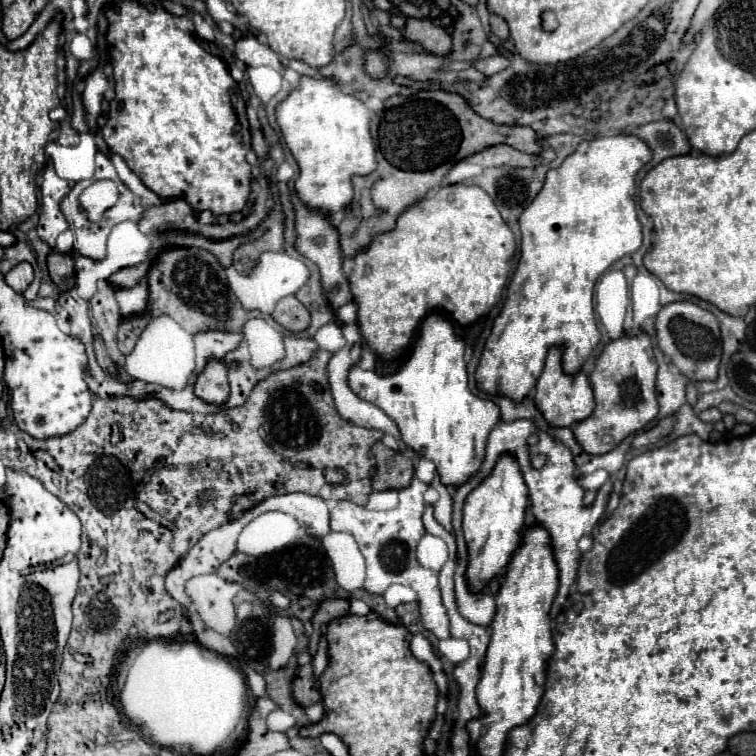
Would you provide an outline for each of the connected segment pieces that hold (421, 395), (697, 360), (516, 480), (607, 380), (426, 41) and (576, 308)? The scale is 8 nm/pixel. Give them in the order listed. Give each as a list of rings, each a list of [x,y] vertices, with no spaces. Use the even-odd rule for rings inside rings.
[[[432,314],[424,320],[412,356],[396,374],[378,376],[376,372],[352,366],[348,386],[358,398],[376,404],[396,422],[402,440],[416,454],[436,464],[444,486],[458,488],[480,470],[486,456],[488,434],[500,420],[500,410],[494,402],[482,400],[470,392],[464,342],[440,314]]]
[[[672,302],[662,306],[662,310],[656,316],[656,338],[658,348],[670,358],[670,362],[680,370],[680,374],[690,378],[690,382],[718,378],[722,338],[716,316],[710,310],[704,310],[692,302]]]
[[[502,458],[494,466],[492,474],[468,494],[464,504],[464,538],[468,544],[468,568],[466,580],[472,592],[482,592],[488,582],[510,562],[512,552],[520,544],[520,530],[528,506],[526,484],[518,474],[518,462],[514,458]]]
[[[648,334],[622,336],[604,346],[596,360],[596,368],[590,374],[596,408],[590,418],[572,426],[576,442],[588,454],[606,454],[616,448],[626,436],[642,430],[658,414],[656,400],[656,360]]]
[[[408,18],[404,34],[406,34],[408,40],[420,42],[424,48],[428,48],[436,56],[446,56],[446,54],[452,52],[450,36],[444,32],[442,26],[436,26],[430,20]]]
[[[616,134],[610,138],[580,142],[576,152],[568,156],[560,168],[548,170],[542,190],[520,214],[520,260],[508,286],[506,304],[494,320],[476,370],[478,390],[492,396],[506,396],[516,404],[522,402],[536,384],[552,346],[562,348],[562,370],[566,374],[578,374],[582,370],[586,358],[600,342],[600,330],[596,326],[592,304],[594,284],[614,262],[630,252],[636,252],[642,244],[642,230],[634,202],[634,178],[646,162],[650,162],[650,148],[646,142],[634,136]]]

